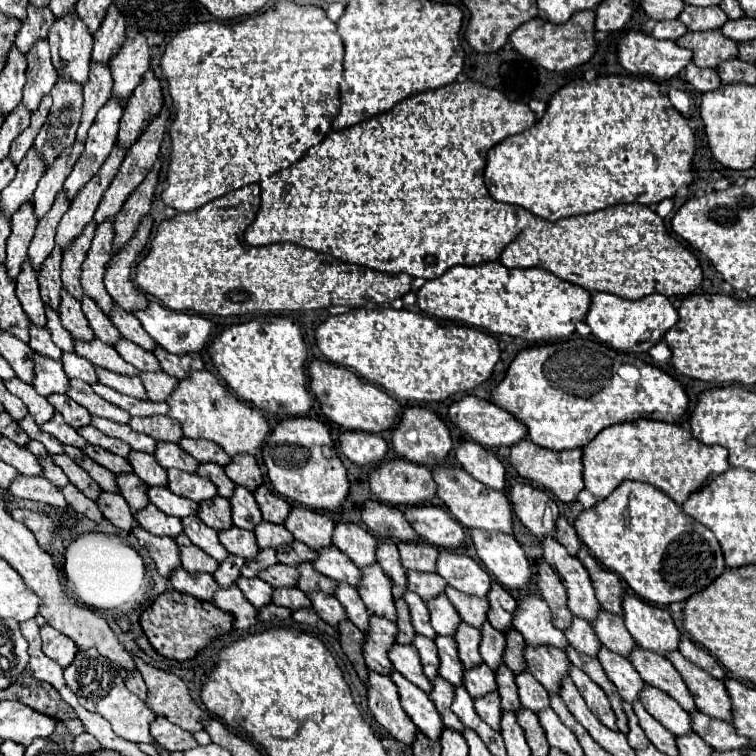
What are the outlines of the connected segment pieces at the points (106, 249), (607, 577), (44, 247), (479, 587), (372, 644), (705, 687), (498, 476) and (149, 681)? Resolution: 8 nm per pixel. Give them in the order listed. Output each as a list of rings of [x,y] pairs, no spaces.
[[[104,221],[96,227],[96,235],[82,265],[82,277],[80,277],[84,293],[96,301],[96,305],[104,311],[104,315],[110,315],[114,307],[114,301],[104,287],[104,273],[112,259],[112,237],[114,237],[112,221]]]
[[[582,547],[582,551],[578,553],[578,559],[582,561],[582,565],[588,569],[592,585],[596,589],[598,601],[604,607],[604,611],[610,611],[614,615],[622,617],[622,597],[624,597],[624,587],[622,581],[618,579],[616,573],[604,569],[590,553],[586,547]]]
[[[60,193],[60,195],[56,197],[56,203],[52,205],[52,211],[48,211],[48,215],[38,221],[34,239],[32,239],[30,249],[28,249],[28,263],[32,265],[32,269],[34,269],[36,273],[40,273],[40,267],[42,267],[44,259],[46,259],[46,257],[52,253],[52,249],[54,249],[56,227],[58,227],[62,215],[68,211],[68,207],[70,207],[68,199],[64,199],[64,193]]]
[[[440,551],[436,573],[440,573],[450,587],[466,595],[488,597],[492,577],[472,557],[452,551]]]
[[[376,615],[370,617],[370,631],[366,633],[368,643],[364,643],[364,659],[368,667],[380,675],[392,673],[392,661],[388,659],[388,651],[396,643],[398,627],[388,619],[380,619]]]
[[[674,651],[672,655],[668,655],[668,661],[682,675],[686,687],[690,689],[696,701],[698,711],[706,713],[712,719],[732,723],[732,703],[730,703],[730,695],[722,681],[712,679],[712,675],[708,675],[706,671],[690,663],[680,651]]]
[[[468,441],[456,449],[456,459],[460,461],[462,469],[468,471],[476,481],[496,491],[504,491],[506,487],[504,465],[490,449],[484,449],[478,443]]]
[[[134,655],[134,663],[148,687],[146,705],[154,709],[156,715],[168,717],[168,721],[182,727],[184,731],[190,733],[200,731],[202,729],[200,721],[206,719],[206,713],[190,697],[186,683],[172,673],[166,673],[162,669],[144,663],[136,655]]]

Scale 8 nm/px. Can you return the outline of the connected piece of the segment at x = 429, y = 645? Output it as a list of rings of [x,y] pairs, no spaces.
[[[416,635],[414,647],[418,649],[418,653],[420,653],[420,657],[422,657],[422,665],[424,665],[426,677],[428,677],[428,679],[436,679],[436,677],[438,677],[440,659],[438,659],[438,649],[436,649],[434,641],[424,639],[422,635]]]

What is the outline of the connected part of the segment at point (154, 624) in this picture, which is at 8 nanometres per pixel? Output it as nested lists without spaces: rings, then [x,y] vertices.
[[[180,591],[162,593],[140,617],[140,625],[150,641],[150,645],[164,657],[176,661],[194,659],[210,641],[218,639],[224,633],[232,631],[234,617],[226,611],[220,611],[214,603],[196,599]]]

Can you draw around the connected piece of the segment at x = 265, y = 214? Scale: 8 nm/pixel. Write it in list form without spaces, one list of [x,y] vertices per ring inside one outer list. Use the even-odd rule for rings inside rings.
[[[456,81],[456,83],[450,83],[446,87],[424,91],[424,93],[418,93],[414,97],[408,97],[408,99],[396,103],[396,107],[390,109],[388,113],[370,117],[370,119],[358,123],[356,127],[348,127],[344,131],[330,131],[324,137],[324,141],[320,145],[312,147],[310,151],[306,151],[298,163],[294,163],[294,165],[282,169],[280,173],[274,173],[268,179],[260,181],[260,189],[262,189],[260,209],[258,209],[252,225],[246,229],[244,241],[248,245],[256,245],[256,247],[270,245],[270,243],[304,245],[304,247],[314,249],[318,253],[332,255],[334,259],[344,261],[344,263],[356,263],[356,265],[364,265],[364,267],[376,269],[376,271],[384,271],[384,273],[408,273],[412,277],[422,277],[422,279],[440,277],[446,269],[450,269],[454,265],[480,265],[486,261],[496,261],[500,257],[502,249],[520,233],[520,225],[524,229],[524,225],[528,225],[528,221],[534,215],[530,211],[518,209],[514,205],[498,203],[488,195],[488,189],[486,189],[484,179],[482,179],[482,171],[484,171],[484,163],[486,163],[486,151],[492,145],[500,143],[502,139],[528,129],[534,121],[536,121],[536,117],[526,103],[510,101],[500,91],[488,89],[476,81],[466,81],[466,83]]]

